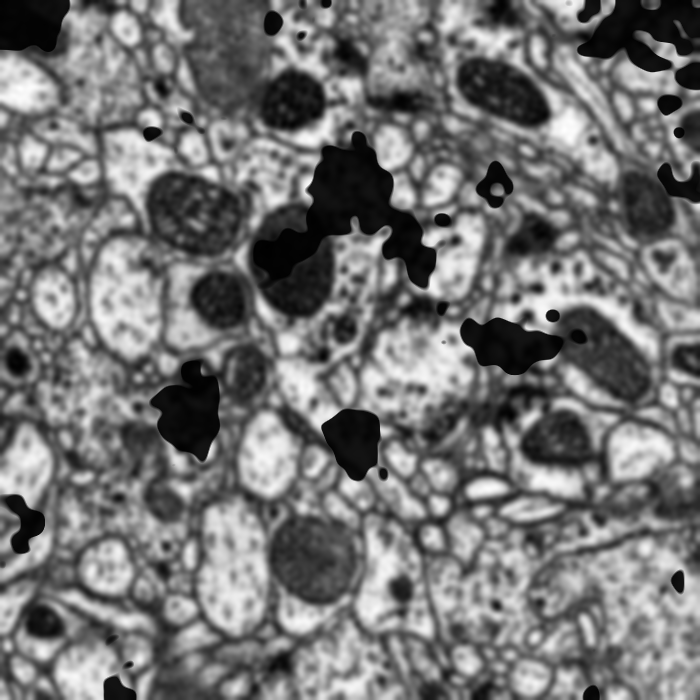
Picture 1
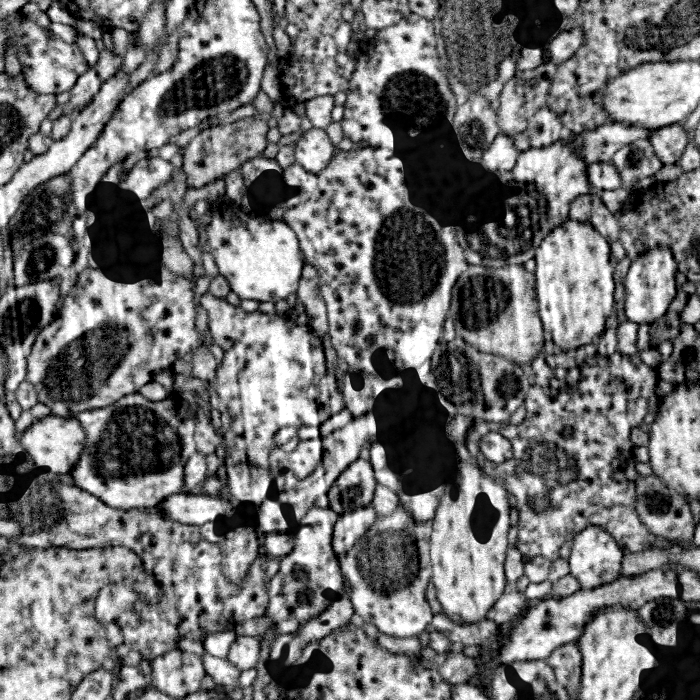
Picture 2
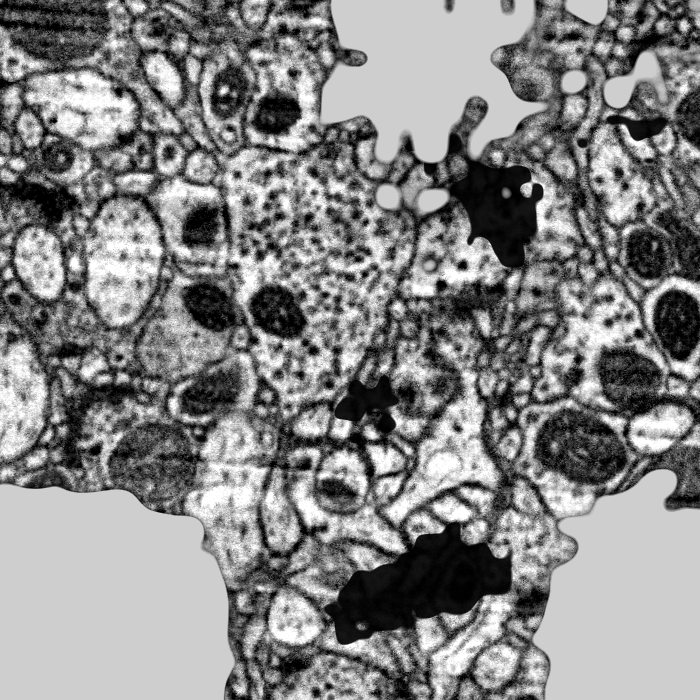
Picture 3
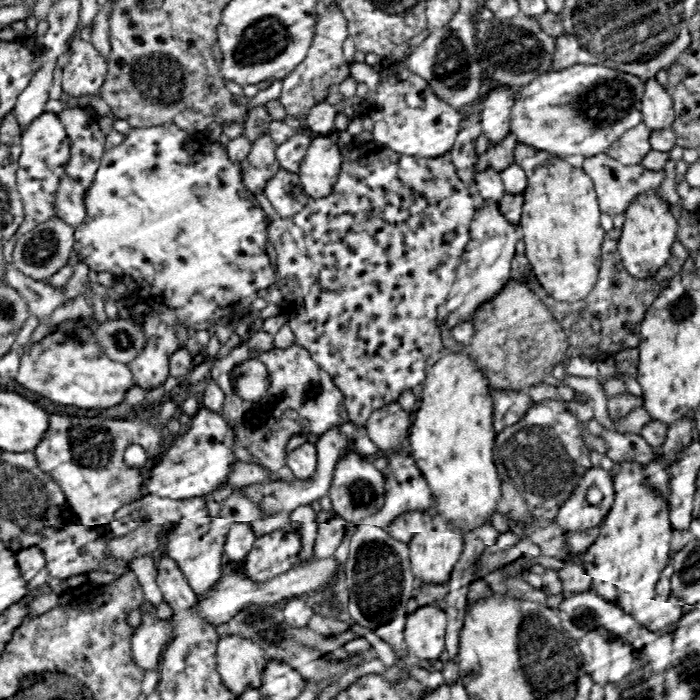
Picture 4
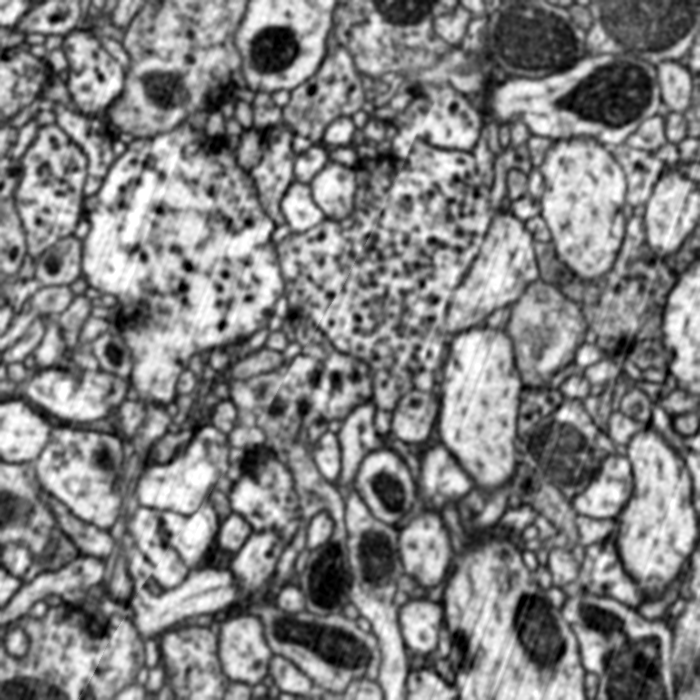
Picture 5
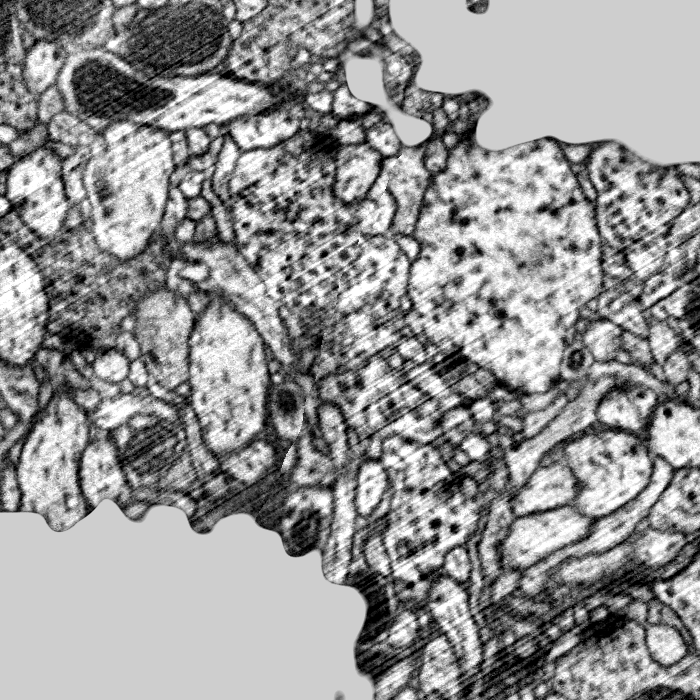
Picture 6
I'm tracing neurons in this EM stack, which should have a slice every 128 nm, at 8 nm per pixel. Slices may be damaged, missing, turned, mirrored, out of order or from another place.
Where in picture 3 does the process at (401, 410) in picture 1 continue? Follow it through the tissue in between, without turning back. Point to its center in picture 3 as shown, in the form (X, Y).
(453, 455)

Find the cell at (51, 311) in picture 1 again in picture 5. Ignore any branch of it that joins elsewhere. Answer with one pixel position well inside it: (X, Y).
(673, 209)

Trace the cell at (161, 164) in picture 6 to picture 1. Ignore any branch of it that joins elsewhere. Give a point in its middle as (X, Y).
(125, 294)

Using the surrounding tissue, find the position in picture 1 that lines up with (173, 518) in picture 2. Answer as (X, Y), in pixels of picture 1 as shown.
(526, 518)

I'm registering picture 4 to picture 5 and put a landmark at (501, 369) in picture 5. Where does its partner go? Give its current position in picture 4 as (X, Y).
(479, 378)

